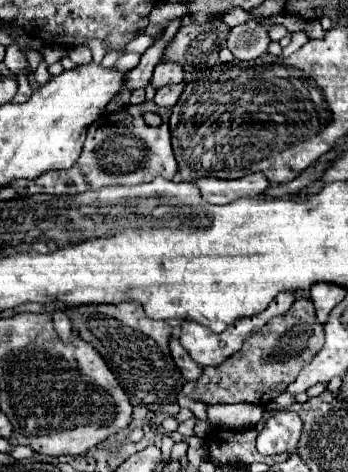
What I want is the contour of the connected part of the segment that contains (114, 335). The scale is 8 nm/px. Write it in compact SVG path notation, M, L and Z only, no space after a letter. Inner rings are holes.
M120 302L120 304L86 304L64 308L70 316L72 326L80 332L80 336L96 346L102 354L120 386L128 394L132 406L144 406L148 410L160 412L164 406L176 402L184 378L176 368L170 350L168 338L172 328L166 322L156 322L148 318L140 306L140 302Z

